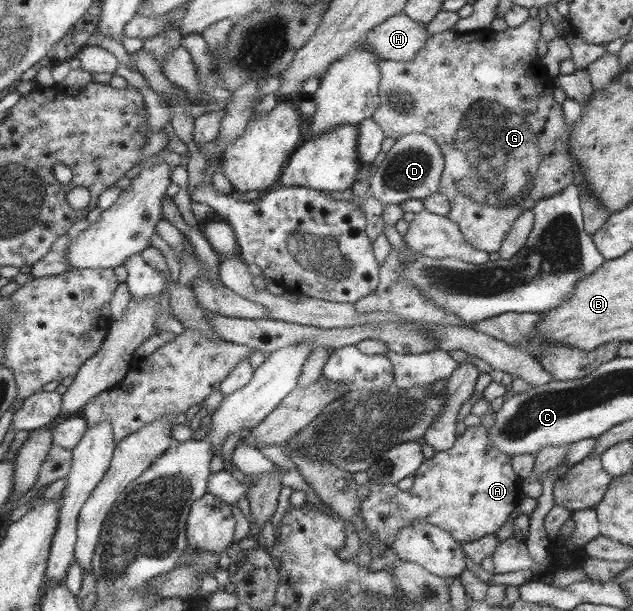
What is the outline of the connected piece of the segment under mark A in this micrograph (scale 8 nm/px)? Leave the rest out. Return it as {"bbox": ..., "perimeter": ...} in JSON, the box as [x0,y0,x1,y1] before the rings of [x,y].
{"bbox":[359,424,523,546],"perimeter":[[[478,424],[465,427],[464,432],[456,437],[449,450],[437,452],[419,466],[414,474],[413,484],[406,491],[400,491],[395,484],[378,486],[367,482],[369,495],[360,502],[359,514],[364,529],[381,544],[389,546],[396,537],[399,529],[410,522],[429,522],[433,526],[441,527],[454,537],[455,542],[473,542],[481,540],[485,534],[499,534],[507,522],[511,522],[511,514],[519,510],[519,502],[523,502],[523,478],[515,474],[515,458],[510,454],[498,451],[487,438],[486,429]]]}

